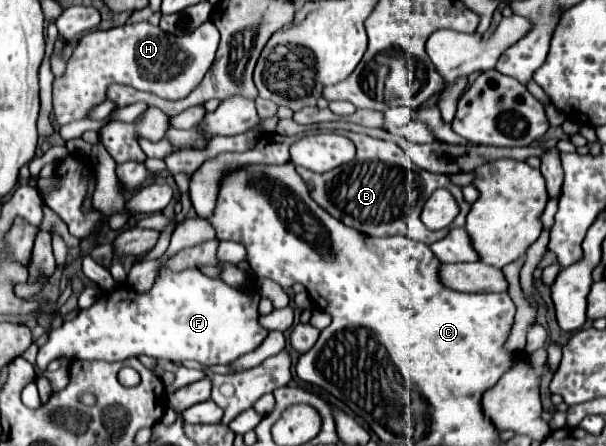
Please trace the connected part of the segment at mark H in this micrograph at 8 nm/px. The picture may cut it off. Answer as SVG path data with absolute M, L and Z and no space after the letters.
M147 21L107 31L89 31L73 49L65 75L53 81L53 127L89 119L91 109L105 101L107 89L113 83L123 83L169 101L185 99L209 71L217 45L219 31L213 23L205 23L195 33L183 37L169 35Z

